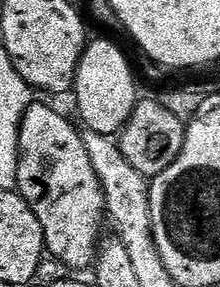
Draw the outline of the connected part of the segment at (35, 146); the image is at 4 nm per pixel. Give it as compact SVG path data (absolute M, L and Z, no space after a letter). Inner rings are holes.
M39 101L32 102L31 108L23 115L19 126L19 186L20 195L33 209L37 221L41 221L43 246L46 254L67 267L90 268L101 242L99 226L105 223L105 197L97 173L93 173L93 164L89 162L89 153L85 153L85 143L80 128L70 123L59 111Z

